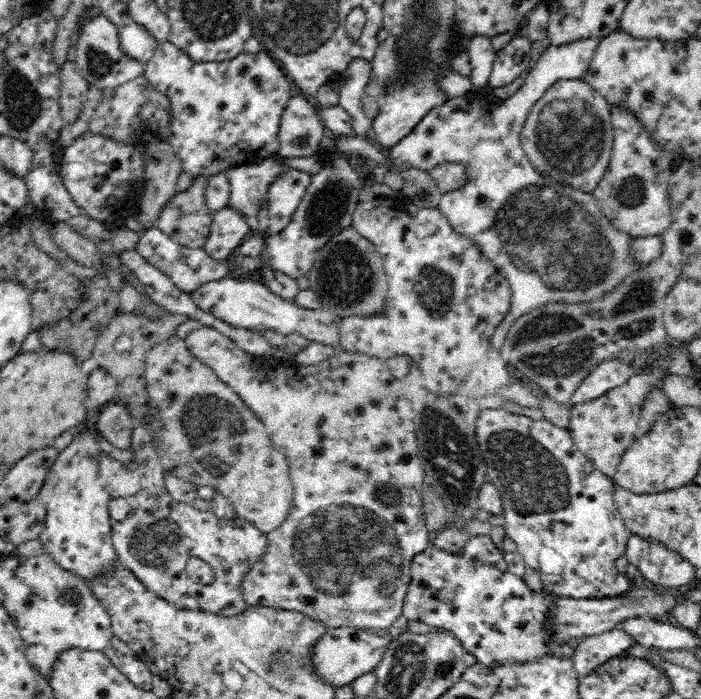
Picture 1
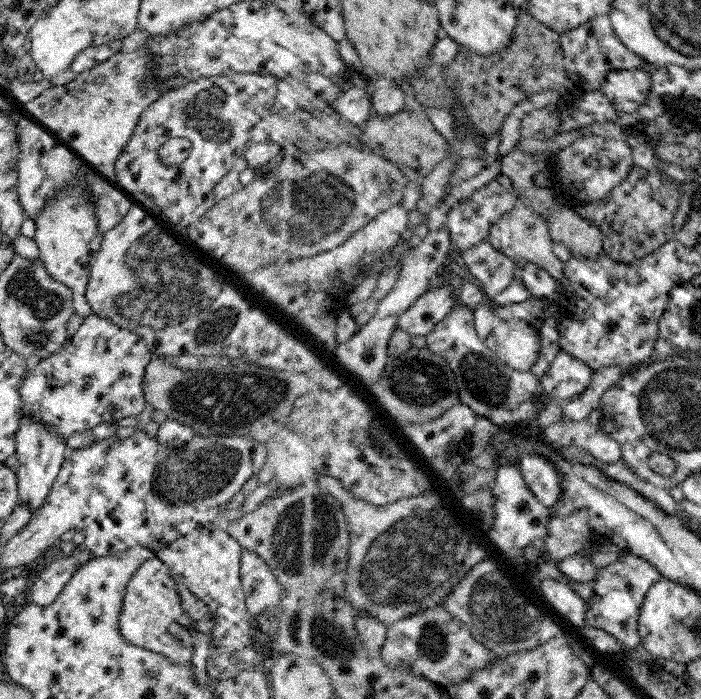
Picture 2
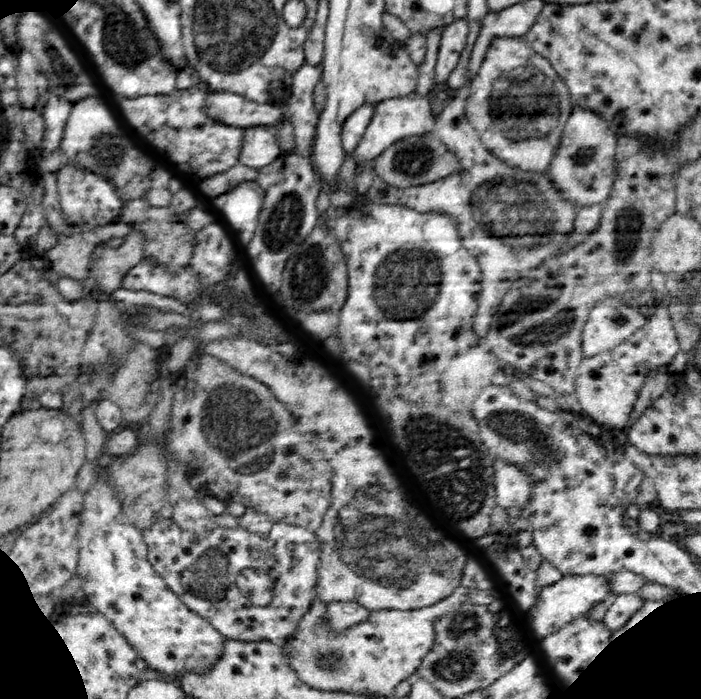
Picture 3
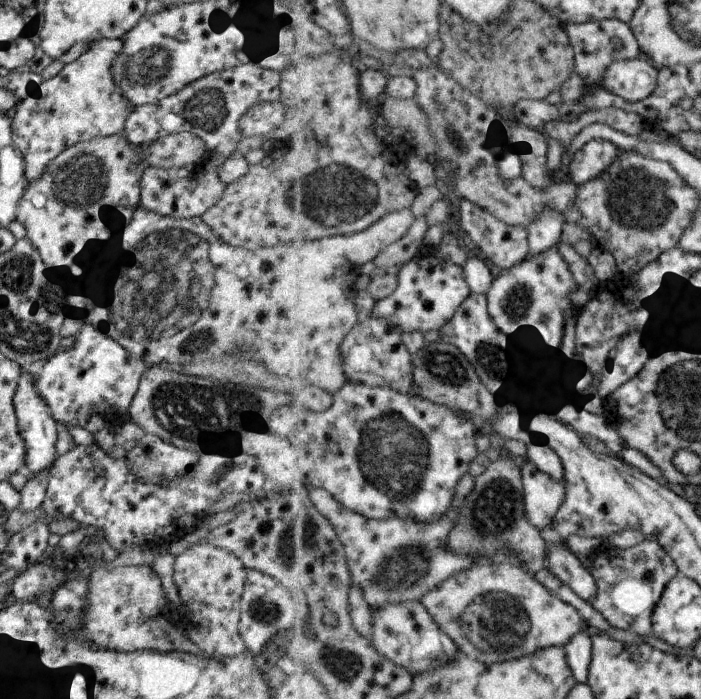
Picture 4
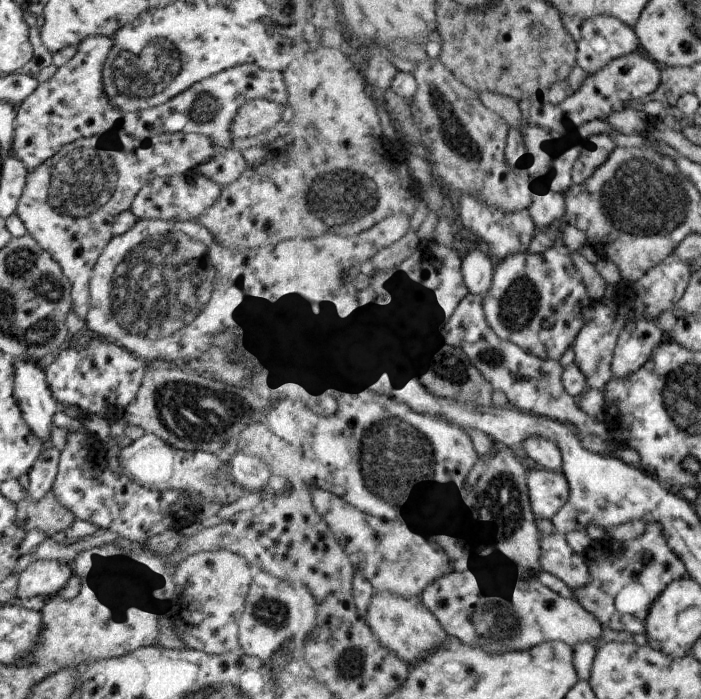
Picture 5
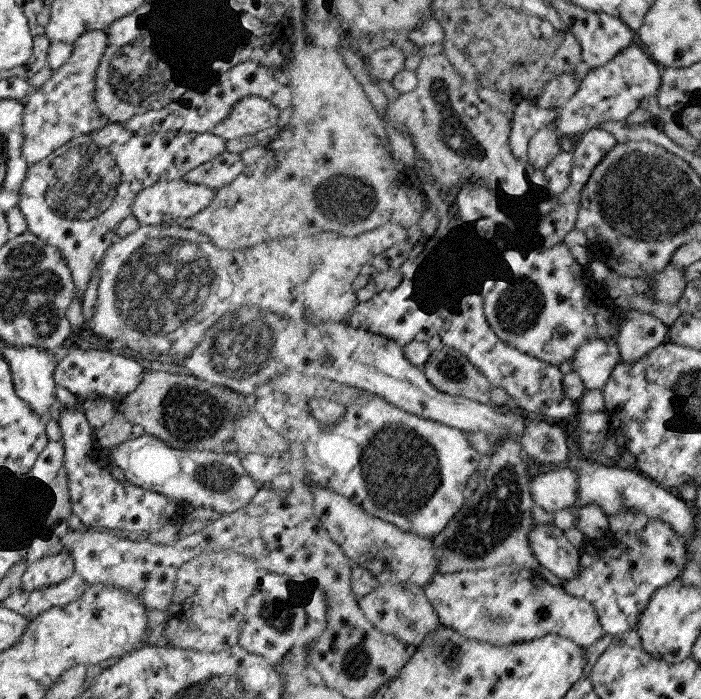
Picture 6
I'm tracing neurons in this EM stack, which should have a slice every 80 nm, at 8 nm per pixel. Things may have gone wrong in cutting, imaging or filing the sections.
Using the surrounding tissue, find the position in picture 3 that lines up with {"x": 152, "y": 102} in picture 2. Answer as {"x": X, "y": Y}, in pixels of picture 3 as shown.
{"x": 215, "y": 628}

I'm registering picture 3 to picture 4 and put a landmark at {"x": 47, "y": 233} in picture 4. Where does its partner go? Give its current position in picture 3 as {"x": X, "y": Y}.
{"x": 394, "y": 664}

